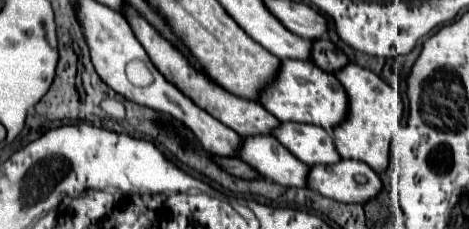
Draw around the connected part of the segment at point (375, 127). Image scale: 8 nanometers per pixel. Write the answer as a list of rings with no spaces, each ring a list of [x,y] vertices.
[[[354,63],[346,65],[340,71],[342,73],[336,73],[336,77],[346,87],[346,93],[350,97],[350,117],[332,131],[336,149],[342,155],[342,159],[364,161],[380,175],[388,167],[390,139],[402,127],[402,117],[404,117],[402,97],[394,87],[390,87],[378,75]]]

